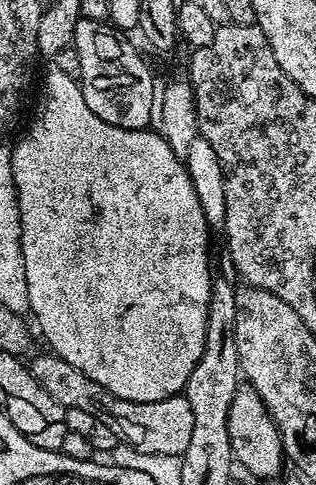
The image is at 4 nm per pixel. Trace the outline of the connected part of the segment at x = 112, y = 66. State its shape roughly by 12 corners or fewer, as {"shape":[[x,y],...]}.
{"shape":[[80,18],[81,92],[102,120],[154,122],[152,70],[108,22]]}

